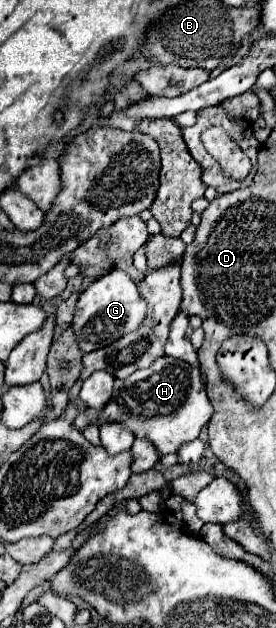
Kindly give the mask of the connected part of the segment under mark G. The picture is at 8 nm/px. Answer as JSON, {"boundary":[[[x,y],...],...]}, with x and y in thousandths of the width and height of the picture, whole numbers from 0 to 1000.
{"boundary":[[[409,428],[366,444],[337,447],[286,473],[272,498],[264,498],[264,524],[286,553],[301,562],[373,556],[380,549],[402,549],[424,543],[424,537],[446,537],[453,530],[496,527],[511,521],[511,508],[533,502],[533,479],[511,473],[496,451],[438,428]]]}

